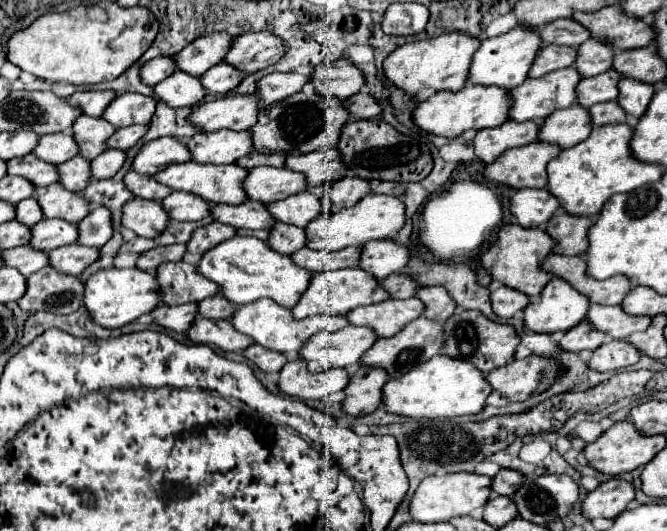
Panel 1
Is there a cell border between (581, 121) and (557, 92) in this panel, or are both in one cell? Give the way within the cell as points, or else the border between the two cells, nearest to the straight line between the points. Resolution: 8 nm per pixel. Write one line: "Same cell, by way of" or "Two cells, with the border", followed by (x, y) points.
Two cells, with the border (541, 122), (544, 122), (550, 115), (553, 115), (554, 111), (560, 109), (567, 109), (568, 107), (574, 105), (574, 103), (578, 102)

